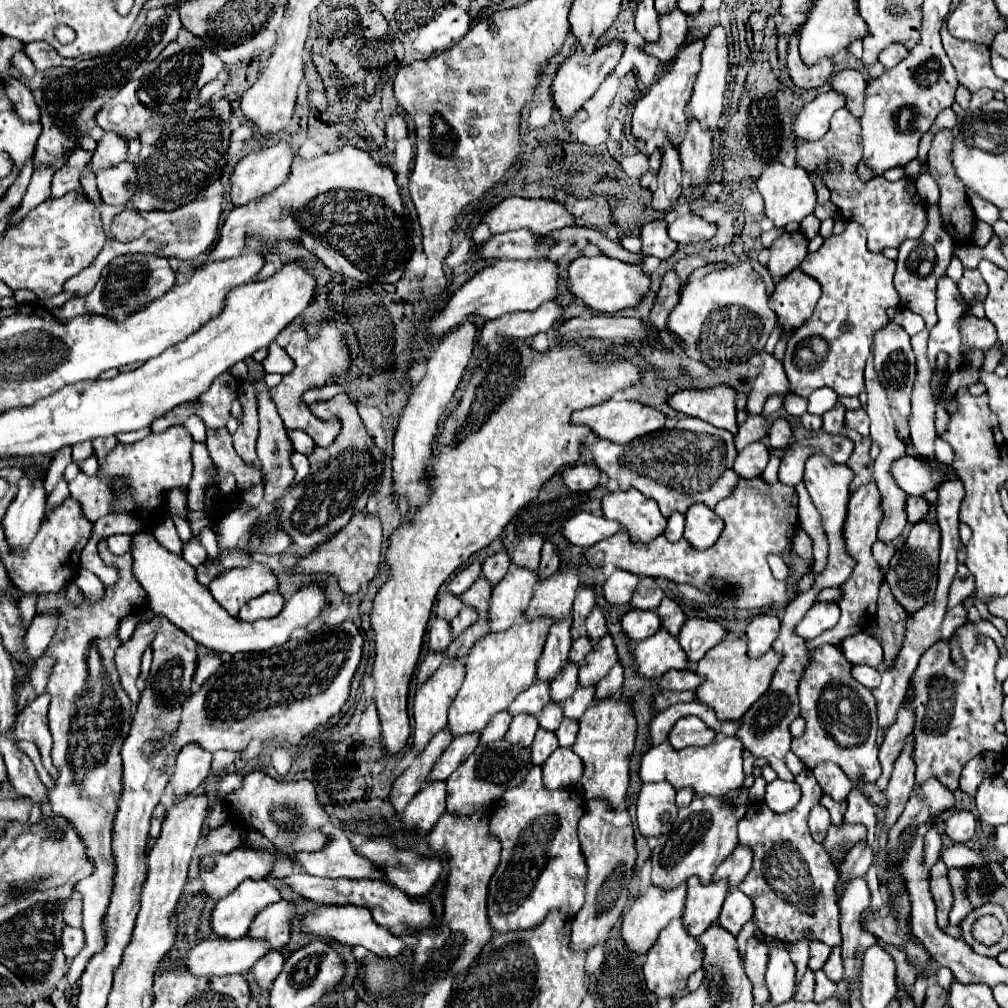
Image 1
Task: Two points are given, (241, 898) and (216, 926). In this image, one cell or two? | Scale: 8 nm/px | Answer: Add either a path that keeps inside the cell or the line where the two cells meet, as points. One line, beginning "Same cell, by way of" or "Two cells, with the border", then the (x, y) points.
Same cell, by way of (216, 925)

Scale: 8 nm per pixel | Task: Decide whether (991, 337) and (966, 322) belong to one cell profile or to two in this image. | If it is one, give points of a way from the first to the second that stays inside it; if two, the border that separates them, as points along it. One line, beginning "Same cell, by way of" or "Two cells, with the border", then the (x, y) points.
Same cell, by way of (975, 337)

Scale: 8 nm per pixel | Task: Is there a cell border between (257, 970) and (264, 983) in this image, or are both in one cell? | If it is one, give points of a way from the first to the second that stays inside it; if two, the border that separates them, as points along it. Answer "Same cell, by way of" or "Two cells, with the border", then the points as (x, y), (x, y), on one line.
Same cell, by way of (264, 977)

